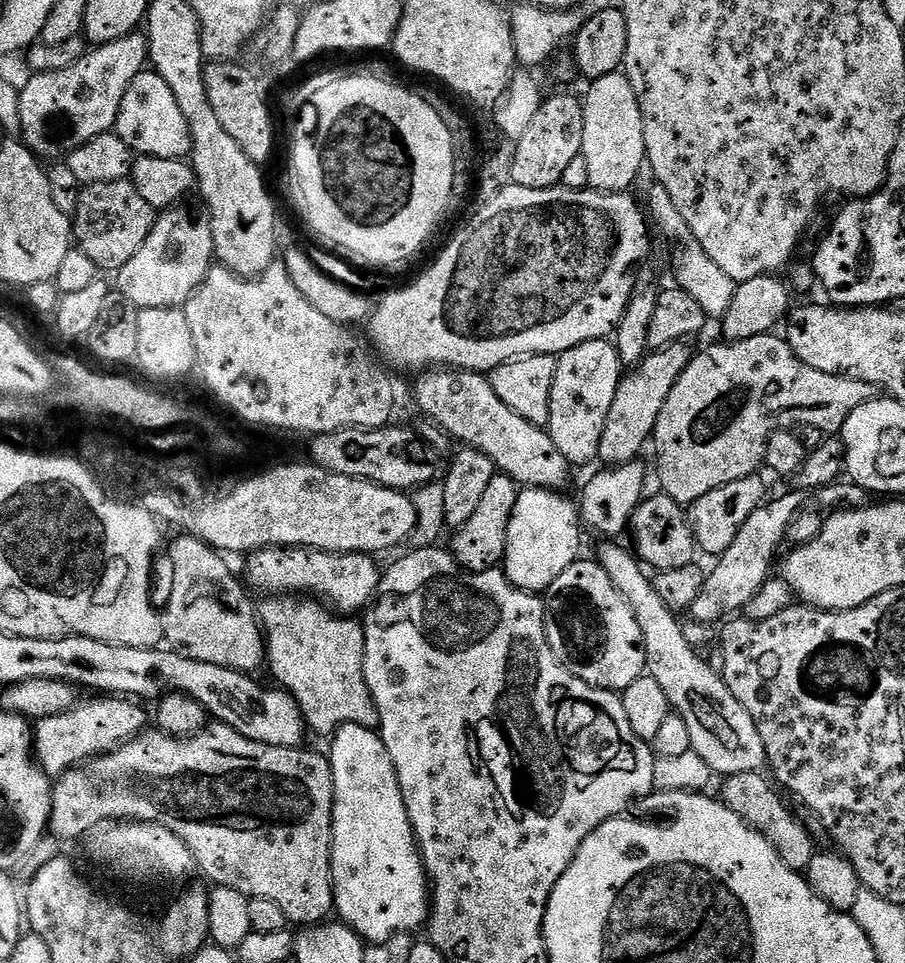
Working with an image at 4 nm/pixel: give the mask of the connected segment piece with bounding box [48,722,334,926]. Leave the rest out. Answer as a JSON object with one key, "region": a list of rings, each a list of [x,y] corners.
{"region":[[[219,722],[209,723],[201,732],[183,738],[145,730],[113,752],[71,768],[53,783],[48,828],[60,840],[76,840],[109,822],[157,824],[180,839],[190,850],[198,872],[200,868],[206,879],[213,880],[213,885],[238,890],[254,900],[266,898],[276,902],[289,925],[322,924],[334,912],[332,762],[325,753],[323,756],[320,752],[304,751],[303,747],[283,748],[254,742]]]}

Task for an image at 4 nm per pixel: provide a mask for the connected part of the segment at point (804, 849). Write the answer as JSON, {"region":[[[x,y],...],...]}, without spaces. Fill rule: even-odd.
{"region":[[[751,772],[723,777],[721,784],[724,785],[718,793],[719,799],[730,810],[734,810],[734,814],[738,814],[738,818],[742,818],[745,824],[764,835],[776,851],[776,856],[782,858],[782,862],[786,862],[792,872],[802,874],[810,866],[810,858],[814,858],[818,851],[817,845],[808,841],[808,836],[800,829],[799,822],[784,809],[785,797],[774,787],[773,781],[765,776],[760,772]]]}

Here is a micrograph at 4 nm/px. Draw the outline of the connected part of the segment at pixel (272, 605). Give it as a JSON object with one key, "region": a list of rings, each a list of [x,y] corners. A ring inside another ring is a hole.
{"region":[[[272,594],[258,604],[258,619],[262,625],[264,634],[264,650],[266,653],[266,668],[272,671],[272,676],[277,685],[281,689],[287,690],[292,693],[292,697],[296,699],[296,704],[300,708],[300,713],[304,715],[304,723],[309,729],[312,728],[316,732],[321,732],[325,738],[331,737],[336,729],[341,724],[357,724],[363,728],[370,728],[373,730],[379,729],[380,715],[376,709],[376,703],[372,700],[370,690],[364,681],[364,626],[359,619],[345,618],[340,614],[333,614],[323,603],[317,602],[312,598],[301,598],[296,594]]]}

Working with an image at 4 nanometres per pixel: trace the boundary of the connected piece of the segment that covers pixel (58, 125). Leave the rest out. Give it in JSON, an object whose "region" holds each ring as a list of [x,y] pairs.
{"region":[[[144,34],[119,36],[109,44],[101,44],[85,51],[84,57],[74,66],[66,66],[66,70],[35,73],[25,88],[19,89],[20,126],[19,139],[24,147],[29,148],[41,161],[56,162],[67,157],[69,152],[80,148],[86,142],[98,138],[104,132],[112,132],[116,126],[118,110],[122,106],[122,98],[126,98],[126,90],[130,82],[142,71],[145,71],[148,59],[148,37]]]}

